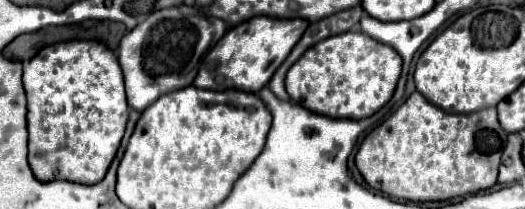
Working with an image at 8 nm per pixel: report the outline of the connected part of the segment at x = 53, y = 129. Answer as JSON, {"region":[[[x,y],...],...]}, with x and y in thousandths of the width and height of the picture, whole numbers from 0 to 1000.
{"region":[[[120,196],[120,206],[105,206],[105,215],[93,215],[86,234],[78,234],[59,292],[51,292],[44,311],[44,416],[48,416],[48,445],[51,445],[51,493],[55,493],[55,541],[51,541],[51,598],[55,598],[55,789],[59,789],[59,818],[63,837],[70,847],[70,866],[105,866],[105,856],[120,856],[120,866],[139,866],[139,876],[158,876],[158,885],[177,885],[177,876],[189,876],[227,694],[230,694],[230,665],[234,665],[234,636],[238,636],[238,589],[242,589],[242,483],[238,483],[238,426],[234,426],[234,359],[230,359],[230,321],[227,321],[227,292],[223,292],[223,263],[204,234],[196,206],[189,196]]]}

